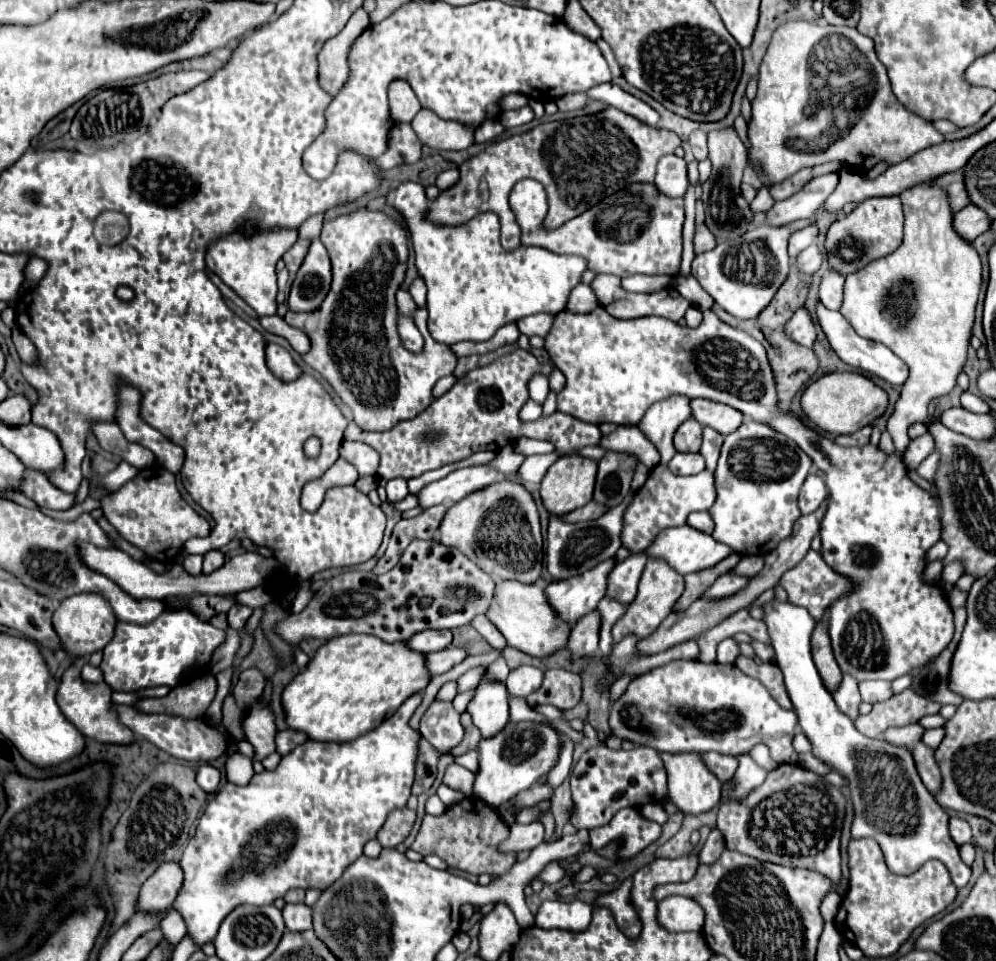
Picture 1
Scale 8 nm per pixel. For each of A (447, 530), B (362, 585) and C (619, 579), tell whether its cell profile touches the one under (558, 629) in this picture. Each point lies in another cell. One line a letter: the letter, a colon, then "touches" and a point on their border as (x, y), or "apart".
A: touches (516, 580)
B: touches (492, 596)
C: apart

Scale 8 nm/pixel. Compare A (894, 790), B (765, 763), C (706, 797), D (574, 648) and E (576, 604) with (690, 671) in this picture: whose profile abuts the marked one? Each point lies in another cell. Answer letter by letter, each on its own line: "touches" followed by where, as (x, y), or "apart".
A: touches (797, 718)
B: touches (769, 752)
C: touches (680, 752)
D: apart
E: apart

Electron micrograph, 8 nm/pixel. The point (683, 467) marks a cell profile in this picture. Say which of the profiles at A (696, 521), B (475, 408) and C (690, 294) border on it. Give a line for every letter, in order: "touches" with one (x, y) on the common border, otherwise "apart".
A: apart
B: apart
C: apart

